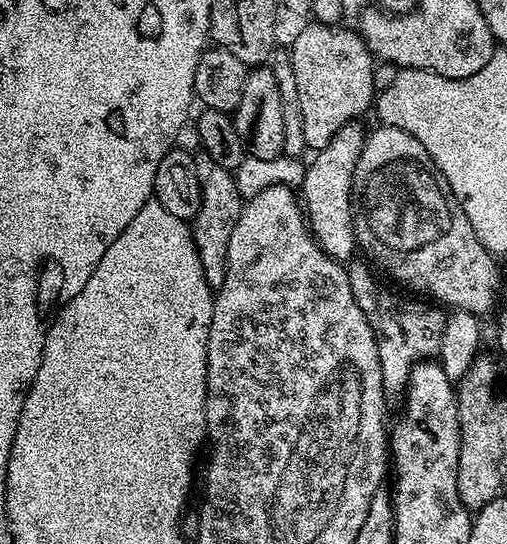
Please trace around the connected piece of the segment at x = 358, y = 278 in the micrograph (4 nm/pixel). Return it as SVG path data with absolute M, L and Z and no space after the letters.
M366 261L358 262L351 262L346 267L348 285L352 285L352 297L356 297L356 305L360 305L374 331L374 338L378 340L382 387L387 396L405 396L412 369L417 363L433 360L438 354L447 312L433 302L421 303L418 300L421 298L418 297L405 299L394 291L382 291L382 283L377 279L379 276L372 270L371 264Z

